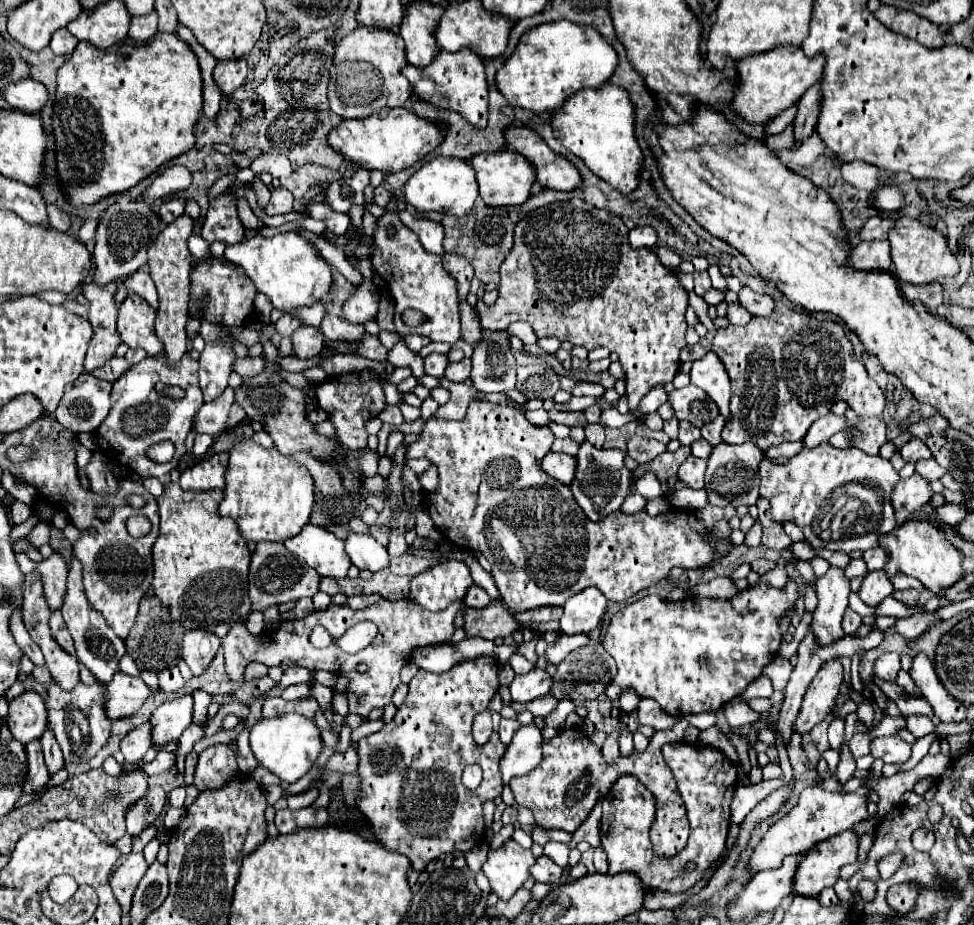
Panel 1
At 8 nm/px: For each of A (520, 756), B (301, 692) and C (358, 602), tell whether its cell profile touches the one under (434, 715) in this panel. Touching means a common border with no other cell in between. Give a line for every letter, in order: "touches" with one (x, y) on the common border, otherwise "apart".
A: touches (499, 765)
B: apart
C: apart

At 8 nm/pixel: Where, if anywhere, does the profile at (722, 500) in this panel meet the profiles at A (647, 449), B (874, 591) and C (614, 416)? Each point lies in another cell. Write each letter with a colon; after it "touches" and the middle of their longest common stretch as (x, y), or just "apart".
A: apart
B: apart
C: apart

